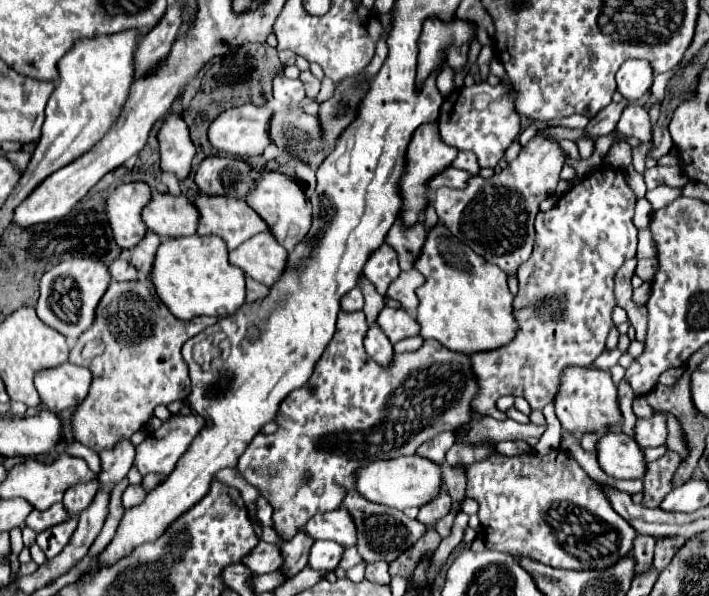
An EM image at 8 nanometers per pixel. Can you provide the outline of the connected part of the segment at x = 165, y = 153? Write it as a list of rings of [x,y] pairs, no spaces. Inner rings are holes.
[[[170,114],[166,118],[158,132],[158,142],[162,154],[162,170],[176,174],[178,180],[186,180],[196,148],[188,136],[186,122],[178,114]]]

